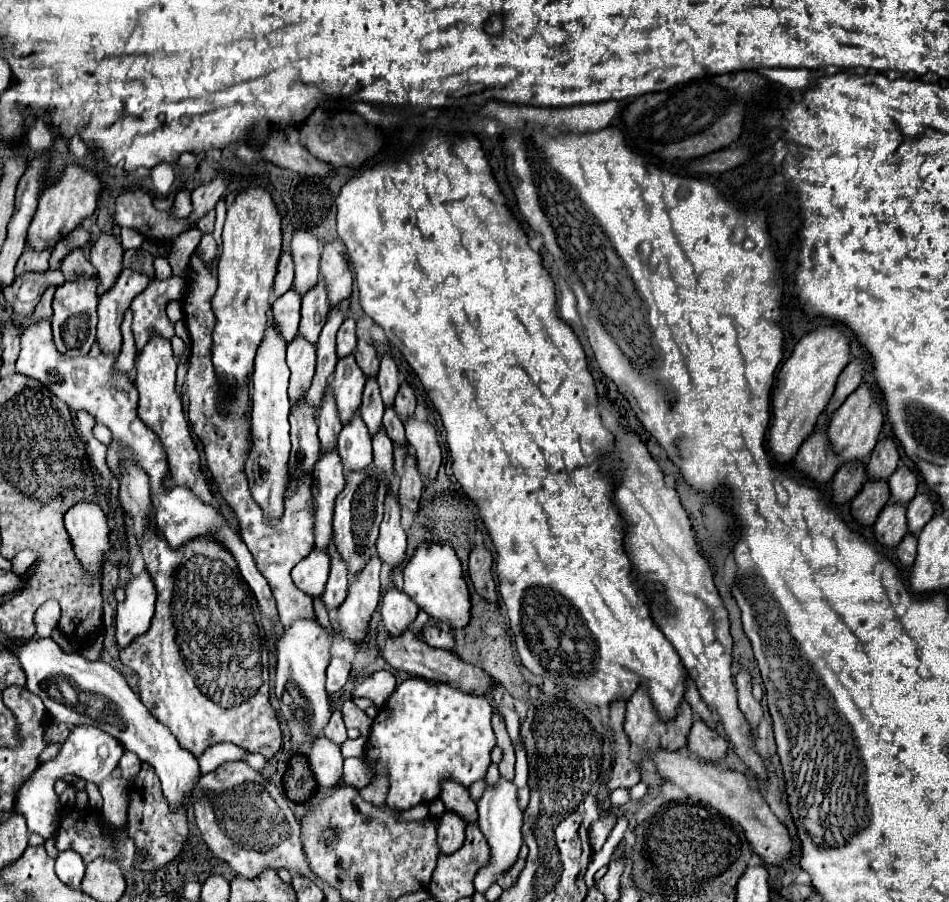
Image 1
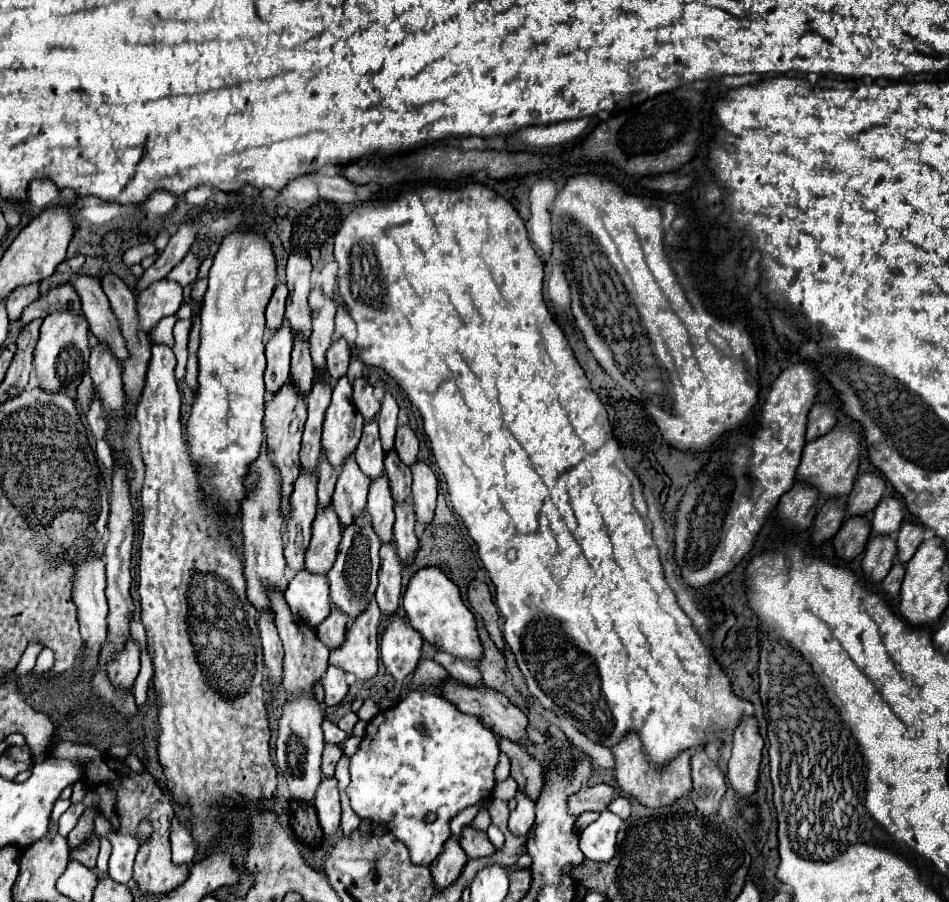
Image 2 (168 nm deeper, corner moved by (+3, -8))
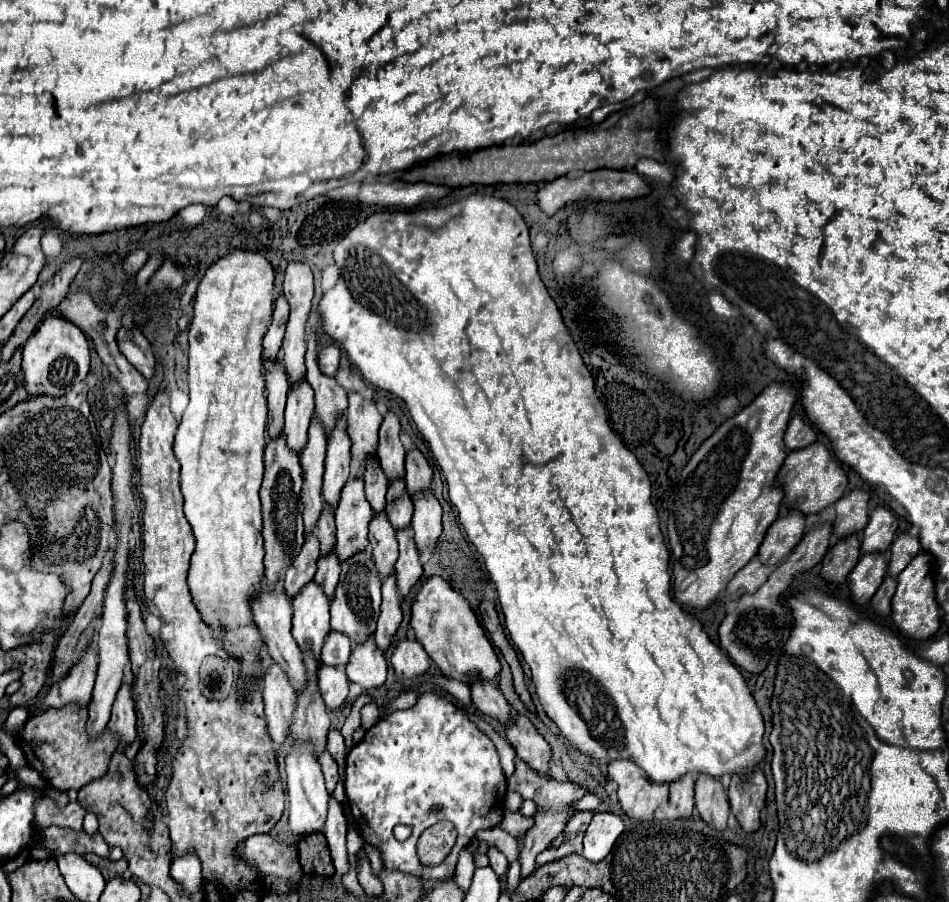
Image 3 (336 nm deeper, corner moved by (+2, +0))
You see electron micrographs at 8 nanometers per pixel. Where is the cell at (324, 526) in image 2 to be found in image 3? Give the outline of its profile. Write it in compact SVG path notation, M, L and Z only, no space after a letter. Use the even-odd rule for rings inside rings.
M332 549L330 553L326 553L318 559L318 569L316 569L314 581L318 581L318 585L322 585L326 595L332 597L336 583L338 583L338 575L340 575L340 561L338 561L336 551Z

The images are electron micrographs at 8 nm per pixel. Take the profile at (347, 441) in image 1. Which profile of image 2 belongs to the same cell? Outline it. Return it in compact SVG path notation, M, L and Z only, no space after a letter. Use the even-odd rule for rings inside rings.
M351 455L341 473L333 495L333 507L339 517L339 525L345 527L353 517L361 517L367 505L367 493L369 493L369 479L361 473L355 457Z

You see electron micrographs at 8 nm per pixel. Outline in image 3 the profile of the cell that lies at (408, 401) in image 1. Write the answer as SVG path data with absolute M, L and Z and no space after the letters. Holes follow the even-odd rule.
M412 449L406 453L406 477L404 479L406 479L406 487L410 495L430 487L432 467L428 465L428 461L418 449Z

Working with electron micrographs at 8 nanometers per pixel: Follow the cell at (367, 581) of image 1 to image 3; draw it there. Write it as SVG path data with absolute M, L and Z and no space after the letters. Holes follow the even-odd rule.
M374 635L354 645L350 661L346 663L346 675L362 689L380 687L386 681L386 659L374 641Z

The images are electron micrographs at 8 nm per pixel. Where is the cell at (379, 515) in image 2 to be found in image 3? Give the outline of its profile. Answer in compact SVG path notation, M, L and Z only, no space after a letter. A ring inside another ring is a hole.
M386 511L374 513L370 521L370 533L368 541L374 553L374 561L380 569L380 577L388 575L394 569L394 563L398 559L398 541L396 541L396 529L390 523Z

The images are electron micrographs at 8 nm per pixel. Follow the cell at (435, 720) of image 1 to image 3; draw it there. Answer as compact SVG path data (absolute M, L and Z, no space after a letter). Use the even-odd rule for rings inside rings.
M432 691L420 693L412 709L392 711L380 717L378 723L366 731L364 739L358 745L354 745L354 749L346 757L344 785L346 785L350 811L354 815L354 821L358 823L356 829L360 831L364 841L374 845L382 853L384 865L390 865L408 873L422 871L422 879L436 881L452 875L460 849L468 845L468 841L476 835L476 831L498 825L504 813L506 777L502 773L494 743L484 731L478 729L478 725L468 717L464 709L456 707L452 699ZM436 805L440 805L440 809L432 813L432 807ZM438 821L452 821L458 831L458 839L452 851L448 853L448 857L440 865L422 867L416 855L418 837L422 835L424 829L432 827ZM398 823L412 825L412 835L406 841L396 841L396 837L392 835L392 829Z

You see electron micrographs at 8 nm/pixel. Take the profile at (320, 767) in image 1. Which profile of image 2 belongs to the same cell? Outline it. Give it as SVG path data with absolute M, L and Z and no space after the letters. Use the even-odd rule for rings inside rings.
M323 777L317 797L315 797L315 809L319 817L319 825L327 837L337 835L339 821L341 821L341 807L339 807L339 791L337 791L337 779Z

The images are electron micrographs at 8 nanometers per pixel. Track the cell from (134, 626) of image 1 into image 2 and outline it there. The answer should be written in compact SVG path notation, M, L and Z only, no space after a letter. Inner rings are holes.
M131 637L125 643L125 649L115 655L115 659L109 663L107 669L109 669L107 671L109 681L115 689L123 689L123 691L133 689L135 679L139 675L139 647L133 643Z

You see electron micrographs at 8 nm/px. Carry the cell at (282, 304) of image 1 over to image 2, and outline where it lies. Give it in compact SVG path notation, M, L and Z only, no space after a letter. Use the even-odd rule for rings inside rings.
M285 321L279 331L271 333L271 339L265 347L267 369L265 369L265 391L267 395L275 395L289 379L289 359L293 347L293 331Z

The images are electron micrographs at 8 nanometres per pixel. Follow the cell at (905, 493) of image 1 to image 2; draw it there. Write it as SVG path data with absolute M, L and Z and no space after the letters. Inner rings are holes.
M897 497L883 499L871 517L871 533L873 535L891 535L897 533L903 523L903 505Z

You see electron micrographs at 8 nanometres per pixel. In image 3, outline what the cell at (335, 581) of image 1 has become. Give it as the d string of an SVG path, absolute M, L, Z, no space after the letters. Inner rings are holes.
M330 631L324 639L322 663L342 667L342 665L346 665L348 657L350 657L350 649L352 649L352 641L350 641L350 637L346 637L346 633Z

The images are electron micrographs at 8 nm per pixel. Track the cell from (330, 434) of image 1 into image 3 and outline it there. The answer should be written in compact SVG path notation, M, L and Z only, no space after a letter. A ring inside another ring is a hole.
M324 503L324 509L322 509L320 519L318 519L318 529L316 529L320 545L322 545L320 553L328 553L334 547L334 535L336 535L334 529L336 529L334 527L334 507Z

